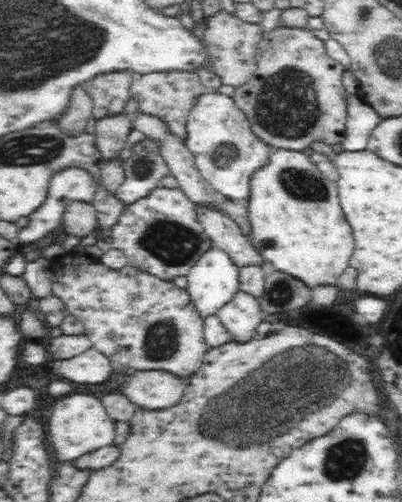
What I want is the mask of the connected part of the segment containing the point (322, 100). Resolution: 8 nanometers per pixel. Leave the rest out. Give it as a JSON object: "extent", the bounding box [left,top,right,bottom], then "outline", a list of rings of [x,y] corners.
{"extent":[234,26,348,152],"outline":[[[279,26],[267,33],[257,45],[257,68],[254,77],[246,84],[235,88],[234,104],[242,109],[250,123],[250,131],[263,143],[275,149],[303,152],[312,142],[320,140],[326,144],[343,143],[346,134],[348,93],[342,84],[345,68],[326,54],[325,41],[305,27]]]}

